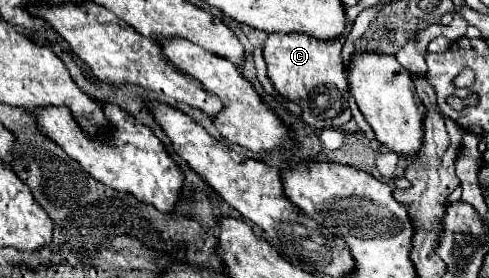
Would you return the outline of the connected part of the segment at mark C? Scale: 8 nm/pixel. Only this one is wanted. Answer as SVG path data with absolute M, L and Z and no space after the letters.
M269 34L263 46L263 58L267 62L267 74L269 80L273 82L277 94L283 98L299 104L303 108L303 120L313 126L313 128L339 128L351 120L351 110L349 104L345 104L347 96L347 78L343 70L343 60L341 60L341 48L343 42L335 40L333 42L319 42L313 40L311 36L305 34Z

